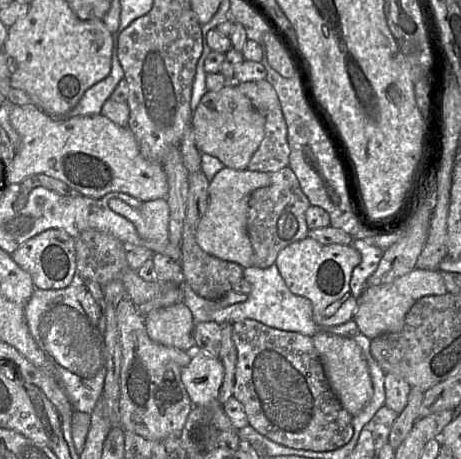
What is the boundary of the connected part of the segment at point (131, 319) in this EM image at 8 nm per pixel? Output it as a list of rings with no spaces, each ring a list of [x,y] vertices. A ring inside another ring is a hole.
[[[128,298],[122,299],[116,307],[116,321],[122,350],[119,403],[122,426],[148,440],[159,441],[169,436],[180,436],[181,439],[188,415],[194,407],[182,382],[181,371],[190,363],[193,354],[154,342],[147,334],[145,317],[138,313]]]

